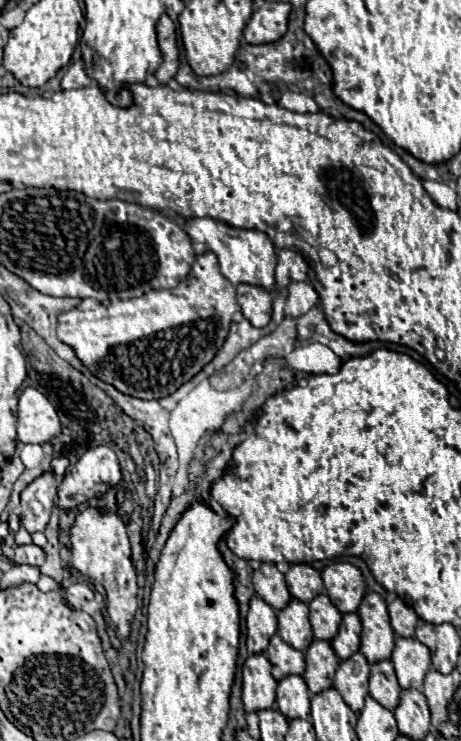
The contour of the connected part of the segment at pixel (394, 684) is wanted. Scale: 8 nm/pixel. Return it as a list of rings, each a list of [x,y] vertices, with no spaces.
[[[390,659],[376,661],[370,665],[370,695],[380,701],[386,709],[394,709],[400,699],[400,685],[394,675]]]

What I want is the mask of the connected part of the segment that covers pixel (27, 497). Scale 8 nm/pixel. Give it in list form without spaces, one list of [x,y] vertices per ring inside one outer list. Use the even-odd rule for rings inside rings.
[[[48,471],[34,479],[20,495],[20,521],[22,527],[32,535],[36,531],[44,531],[50,519],[50,511],[54,507],[54,497],[58,491],[58,481]]]

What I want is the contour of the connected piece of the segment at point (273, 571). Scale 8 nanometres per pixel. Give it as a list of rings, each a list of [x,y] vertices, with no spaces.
[[[262,563],[252,575],[252,583],[256,593],[274,609],[282,609],[288,605],[290,601],[288,587],[284,575],[276,569],[274,563]]]

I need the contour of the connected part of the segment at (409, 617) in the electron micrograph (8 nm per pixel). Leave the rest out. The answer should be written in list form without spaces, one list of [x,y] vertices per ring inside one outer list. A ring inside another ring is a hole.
[[[396,597],[394,601],[388,603],[388,613],[390,613],[390,623],[396,635],[402,635],[402,637],[414,635],[414,629],[418,625],[418,615],[410,605],[404,603],[402,597]]]

